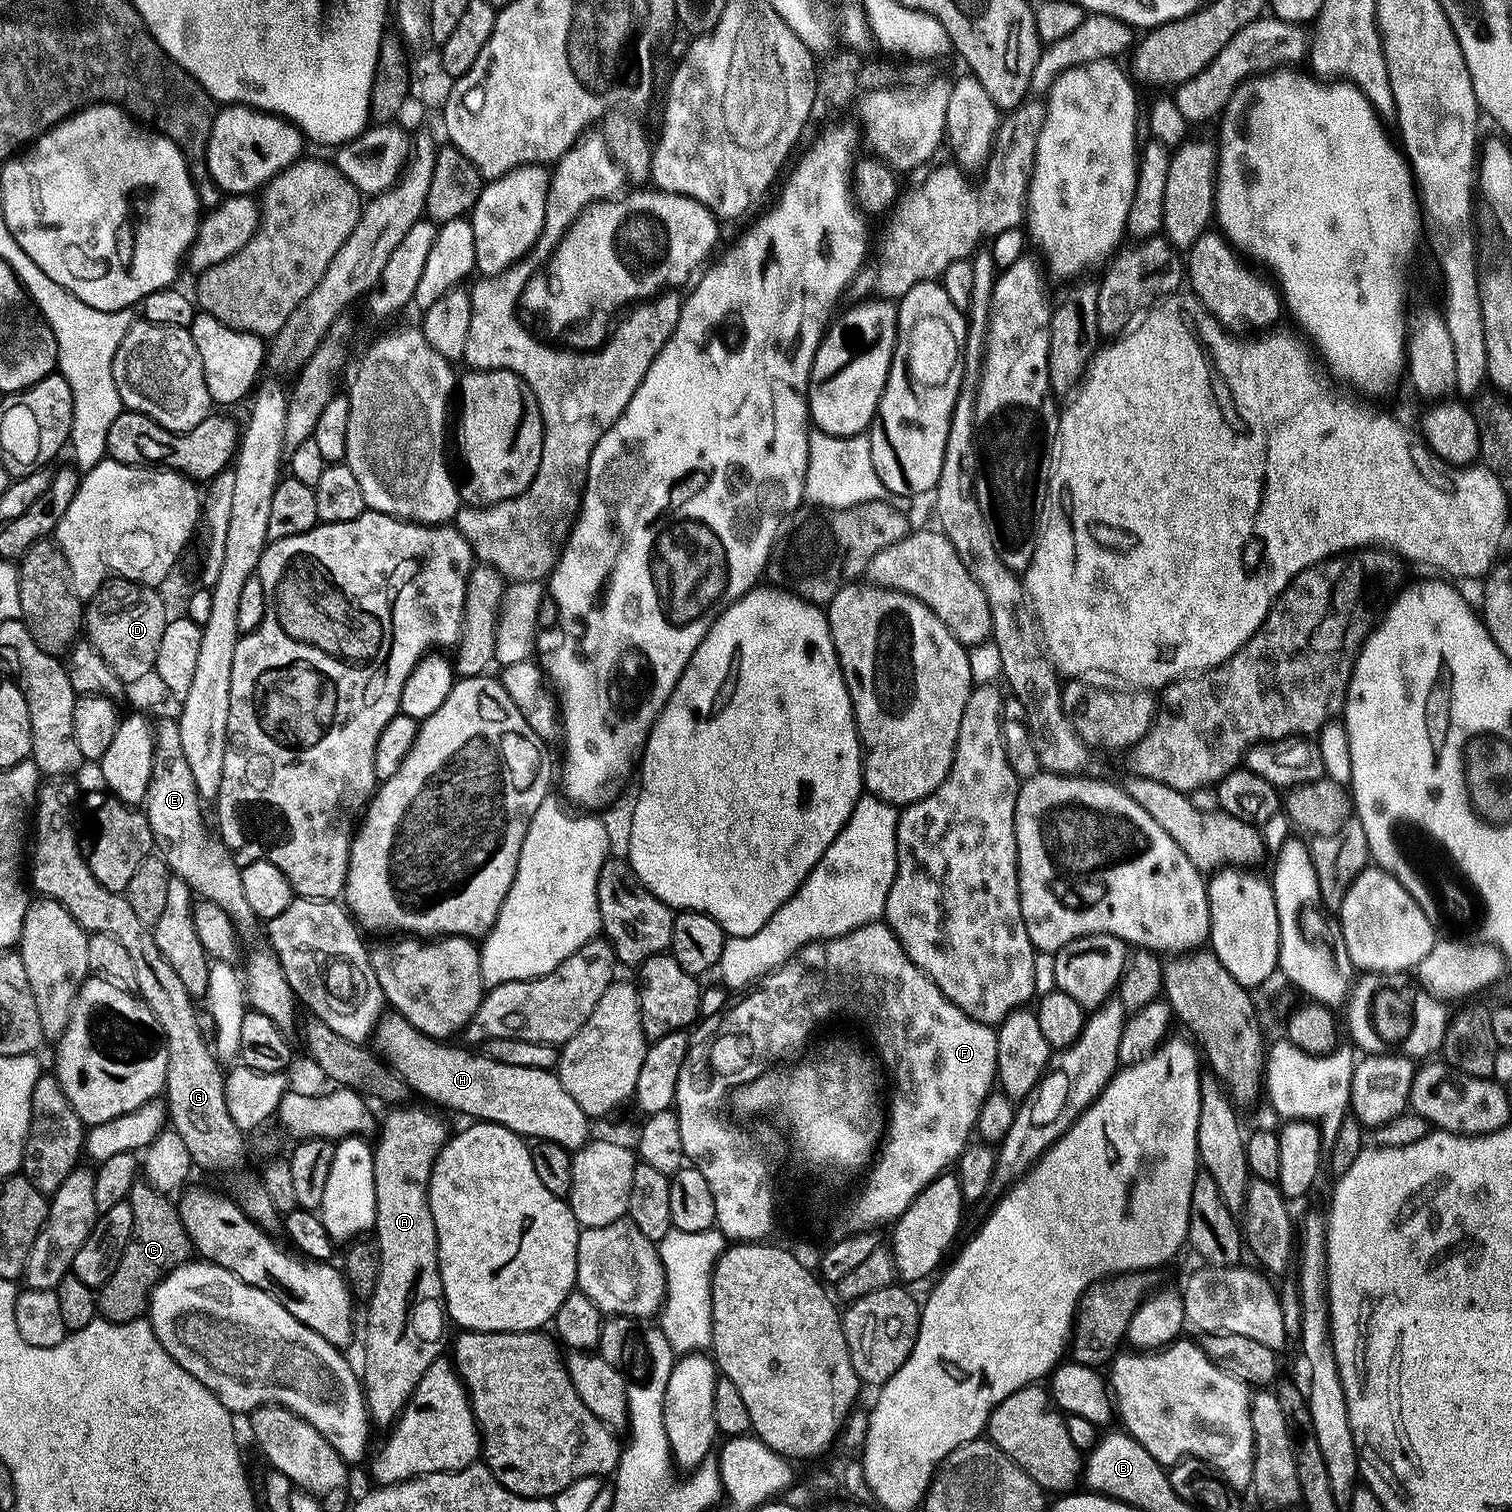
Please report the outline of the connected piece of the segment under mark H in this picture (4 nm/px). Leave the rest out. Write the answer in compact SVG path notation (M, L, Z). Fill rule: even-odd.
M393 1011L381 1016L374 1033L375 1051L393 1064L388 1063L413 1093L416 1091L452 1112L465 1112L473 1116L473 1121L501 1124L529 1141L553 1140L573 1154L590 1143L590 1119L566 1092L555 1071L506 1066L491 1060L487 1054L475 1056L467 1052L472 1051L467 1047L448 1047L452 1046L423 1036L410 1026L410 1022L406 1022L406 1018Z

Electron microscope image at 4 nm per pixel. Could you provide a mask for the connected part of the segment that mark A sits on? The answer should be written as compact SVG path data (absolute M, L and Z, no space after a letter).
M400 1106L392 1112L388 1117L383 1118L382 1127L378 1132L378 1139L375 1141L374 1151L376 1161L374 1162L374 1186L376 1187L376 1226L374 1229L374 1243L380 1250L380 1274L377 1278L377 1288L368 1308L368 1329L364 1332L364 1372L362 1368L362 1383L364 1386L364 1399L368 1402L368 1411L370 1420L377 1429L384 1428L388 1430L399 1420L404 1407L410 1402L410 1398L414 1394L414 1390L418 1390L418 1382L422 1382L422 1378L426 1378L426 1370L430 1370L430 1366L434 1366L434 1362L441 1359L444 1348L444 1320L446 1324L446 1305L444 1302L444 1274L442 1271L442 1253L440 1250L440 1239L438 1238L438 1230L434 1222L434 1214L430 1210L430 1202L428 1201L428 1183L432 1180L432 1167L436 1164L437 1157L440 1156L441 1150L446 1147L450 1139L450 1131L448 1132L448 1124L440 1116L435 1116L432 1112L427 1112L424 1108L408 1108L409 1106Z

